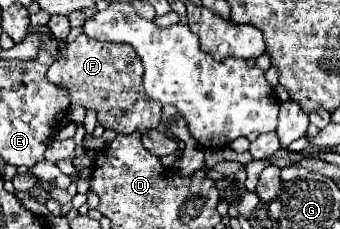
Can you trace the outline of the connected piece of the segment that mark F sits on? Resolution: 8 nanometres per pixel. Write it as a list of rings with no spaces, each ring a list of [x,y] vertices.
[[[80,34],[66,52],[66,58],[56,60],[48,68],[48,80],[54,82],[56,86],[62,86],[68,92],[68,98],[72,104],[78,104],[86,110],[94,110],[98,114],[98,122],[106,130],[114,130],[116,134],[132,134],[132,132],[150,132],[158,126],[160,122],[160,110],[162,104],[150,100],[146,92],[142,90],[142,62],[138,54],[134,54],[134,48],[130,44],[110,44],[110,42],[100,42],[94,38],[88,38],[86,34]]]

